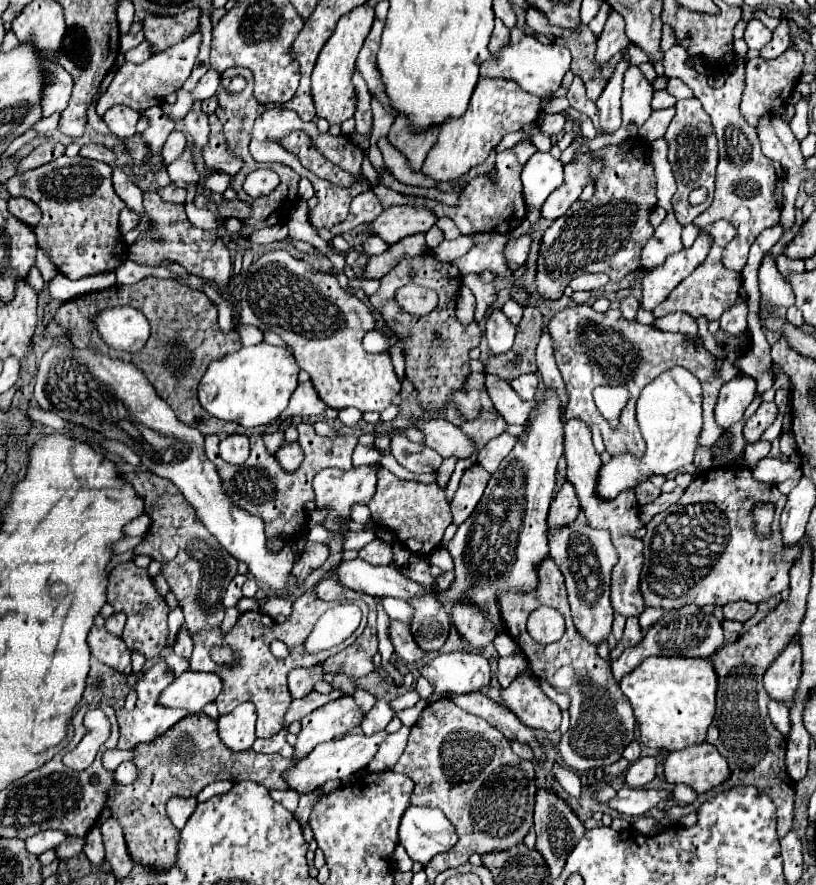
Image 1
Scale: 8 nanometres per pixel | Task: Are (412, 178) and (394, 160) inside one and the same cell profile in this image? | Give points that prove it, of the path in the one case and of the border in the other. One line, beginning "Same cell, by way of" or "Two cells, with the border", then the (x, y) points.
Same cell, by way of (401, 171)

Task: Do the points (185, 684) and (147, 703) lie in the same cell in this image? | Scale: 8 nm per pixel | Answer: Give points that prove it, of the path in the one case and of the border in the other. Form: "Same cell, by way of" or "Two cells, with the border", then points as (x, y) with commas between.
Two cells, with the border (174, 678), (171, 684), (164, 689), (164, 692), (161, 692), (158, 705), (165, 708), (185, 709), (191, 714)

